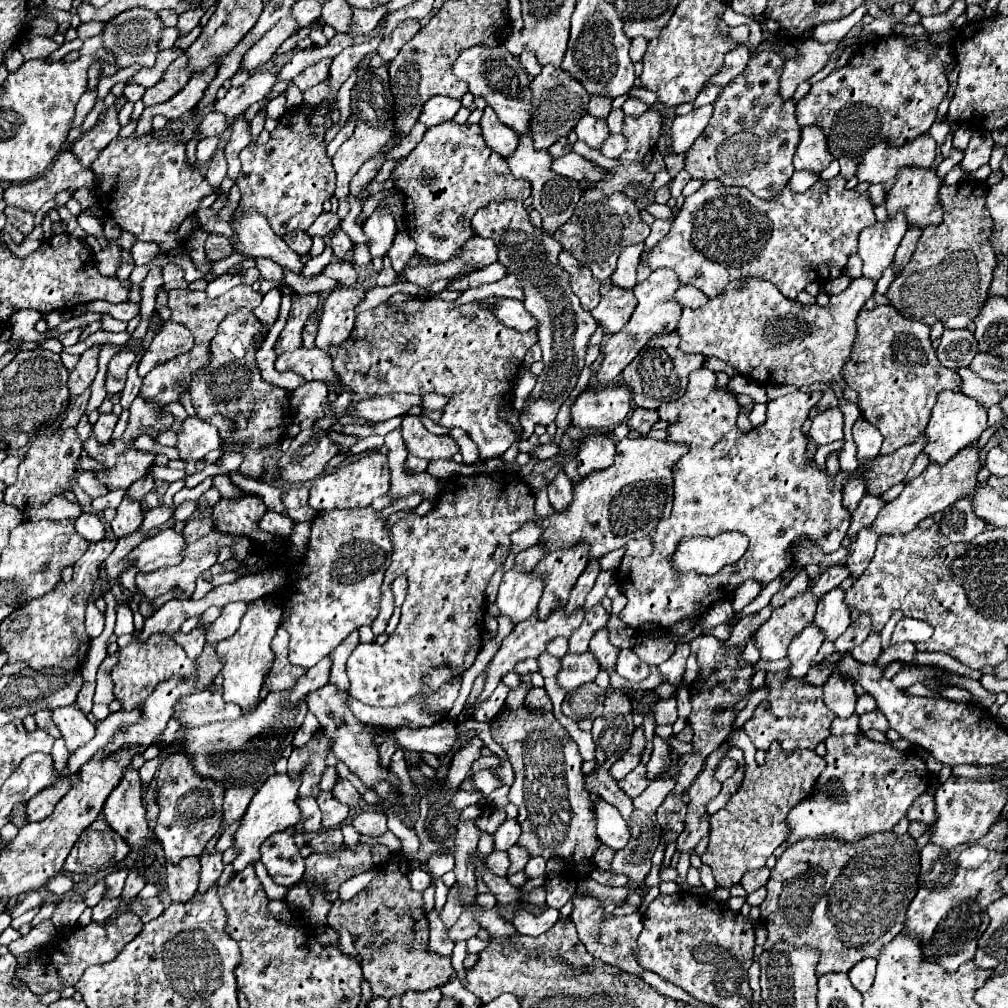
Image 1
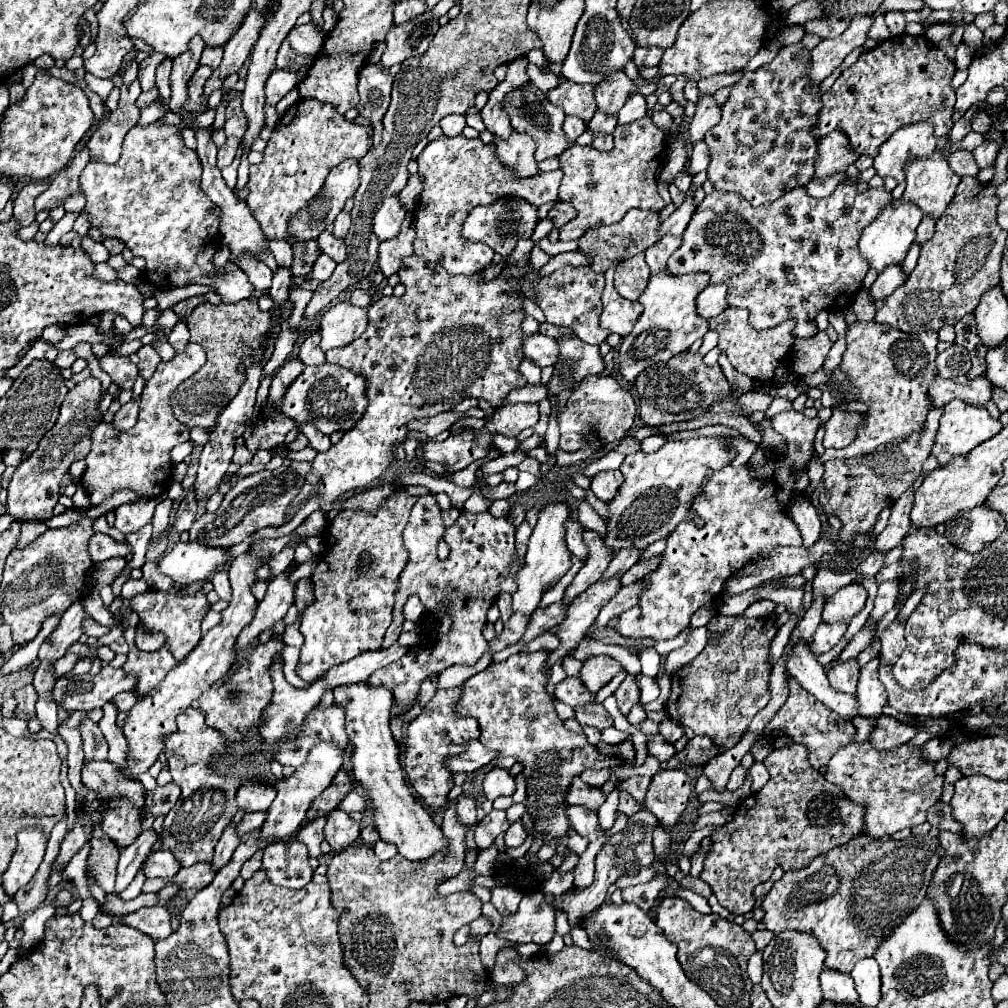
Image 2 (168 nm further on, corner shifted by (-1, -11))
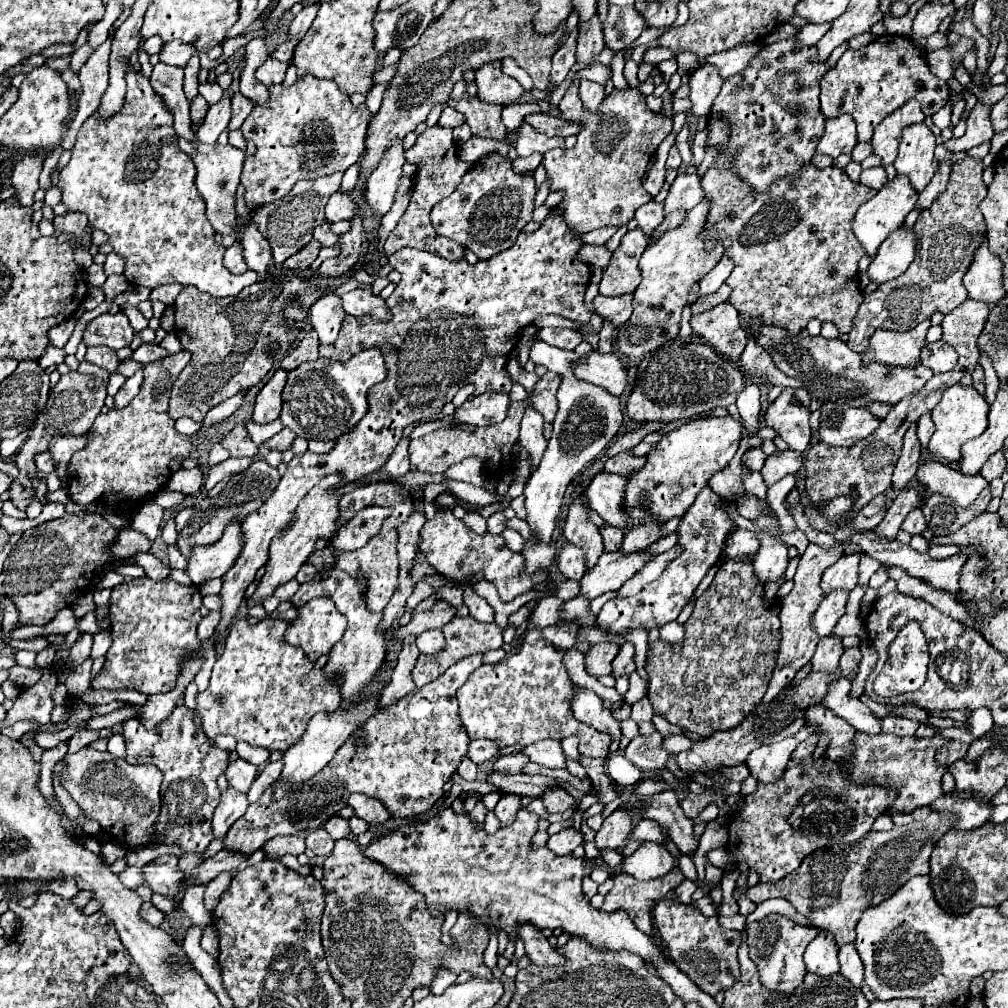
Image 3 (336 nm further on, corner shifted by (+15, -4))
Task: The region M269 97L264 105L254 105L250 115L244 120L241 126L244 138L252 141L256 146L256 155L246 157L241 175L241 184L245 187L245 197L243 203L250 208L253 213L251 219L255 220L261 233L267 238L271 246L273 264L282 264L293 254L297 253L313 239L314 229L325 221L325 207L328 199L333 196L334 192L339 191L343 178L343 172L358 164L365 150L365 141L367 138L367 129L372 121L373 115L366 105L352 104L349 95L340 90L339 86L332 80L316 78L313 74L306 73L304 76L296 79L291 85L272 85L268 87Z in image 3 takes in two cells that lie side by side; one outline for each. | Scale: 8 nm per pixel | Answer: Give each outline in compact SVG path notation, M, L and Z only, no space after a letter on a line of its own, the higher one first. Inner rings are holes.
M306 73L291 85L272 85L268 87L269 97L264 105L254 105L250 115L241 126L244 138L256 146L256 155L246 157L241 175L245 187L243 203L252 211L257 207L274 202L286 195L300 180L343 173L358 164L365 150L367 129L373 115L366 105L352 104L349 95L340 90L332 80L316 78Z
M343 173L315 177L312 180L300 180L288 192L288 195L261 205L253 211L251 219L255 220L261 233L271 246L273 264L282 264L297 253L313 239L314 229L325 221L325 207L334 192L339 191Z

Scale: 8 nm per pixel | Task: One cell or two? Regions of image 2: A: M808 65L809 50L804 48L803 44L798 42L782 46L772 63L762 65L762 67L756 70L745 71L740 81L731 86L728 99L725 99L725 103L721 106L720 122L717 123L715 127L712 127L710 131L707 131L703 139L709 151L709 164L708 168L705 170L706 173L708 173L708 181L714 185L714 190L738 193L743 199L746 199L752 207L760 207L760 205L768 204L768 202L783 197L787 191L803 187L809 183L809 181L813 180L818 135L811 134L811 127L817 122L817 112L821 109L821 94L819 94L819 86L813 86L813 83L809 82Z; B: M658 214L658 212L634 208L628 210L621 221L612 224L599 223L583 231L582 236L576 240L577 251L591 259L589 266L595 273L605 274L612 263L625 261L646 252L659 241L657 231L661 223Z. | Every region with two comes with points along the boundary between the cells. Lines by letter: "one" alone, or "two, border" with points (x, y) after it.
A: one
B: one

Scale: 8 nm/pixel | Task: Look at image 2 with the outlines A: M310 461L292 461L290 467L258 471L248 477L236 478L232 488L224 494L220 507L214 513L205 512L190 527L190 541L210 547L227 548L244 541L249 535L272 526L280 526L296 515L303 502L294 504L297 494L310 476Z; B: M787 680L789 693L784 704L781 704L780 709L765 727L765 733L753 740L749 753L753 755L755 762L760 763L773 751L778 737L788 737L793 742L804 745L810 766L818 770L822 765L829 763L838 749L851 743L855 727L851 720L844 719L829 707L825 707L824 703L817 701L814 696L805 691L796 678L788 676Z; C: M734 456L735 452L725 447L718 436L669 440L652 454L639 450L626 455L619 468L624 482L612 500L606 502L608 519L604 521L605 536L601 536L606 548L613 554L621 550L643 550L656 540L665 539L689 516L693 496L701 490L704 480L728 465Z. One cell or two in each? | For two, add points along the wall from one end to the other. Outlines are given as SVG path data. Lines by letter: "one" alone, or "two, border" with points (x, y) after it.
A: one
B: one
C: one

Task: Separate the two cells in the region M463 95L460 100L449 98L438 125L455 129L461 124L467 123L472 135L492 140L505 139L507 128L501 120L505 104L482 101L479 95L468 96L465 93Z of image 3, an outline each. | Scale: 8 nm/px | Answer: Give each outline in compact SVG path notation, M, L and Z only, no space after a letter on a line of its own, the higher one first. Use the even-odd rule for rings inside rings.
M463 94L460 100L449 98L447 105L455 108L466 117L472 135L490 138L492 140L505 139L507 131L502 123L501 115L505 104L494 104L480 100L479 95Z
M445 105L444 111L442 111L439 118L439 126L455 129L464 123L466 123L466 117L464 115L458 112L455 108Z

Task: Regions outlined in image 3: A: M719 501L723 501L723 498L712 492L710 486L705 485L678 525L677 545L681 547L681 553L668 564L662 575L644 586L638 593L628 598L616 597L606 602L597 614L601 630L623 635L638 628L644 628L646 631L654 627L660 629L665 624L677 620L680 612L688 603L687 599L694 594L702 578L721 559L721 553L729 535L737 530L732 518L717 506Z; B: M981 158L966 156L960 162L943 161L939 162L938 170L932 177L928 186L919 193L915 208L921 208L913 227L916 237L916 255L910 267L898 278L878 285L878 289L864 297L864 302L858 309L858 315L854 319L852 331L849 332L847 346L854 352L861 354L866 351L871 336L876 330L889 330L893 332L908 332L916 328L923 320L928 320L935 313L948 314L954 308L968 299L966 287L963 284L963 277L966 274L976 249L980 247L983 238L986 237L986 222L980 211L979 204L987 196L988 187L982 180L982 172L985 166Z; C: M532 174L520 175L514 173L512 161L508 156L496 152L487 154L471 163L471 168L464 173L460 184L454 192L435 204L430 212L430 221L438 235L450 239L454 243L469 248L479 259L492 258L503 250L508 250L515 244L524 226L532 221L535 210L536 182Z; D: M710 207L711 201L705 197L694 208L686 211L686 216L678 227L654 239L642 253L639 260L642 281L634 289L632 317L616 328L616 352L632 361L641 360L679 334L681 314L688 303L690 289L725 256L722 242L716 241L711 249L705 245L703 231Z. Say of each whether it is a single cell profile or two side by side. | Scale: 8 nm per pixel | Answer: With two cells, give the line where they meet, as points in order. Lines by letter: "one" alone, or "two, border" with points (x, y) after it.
A: one
B: two, border (953, 164), (950, 168), (945, 187), (922, 211)
C: one
D: one

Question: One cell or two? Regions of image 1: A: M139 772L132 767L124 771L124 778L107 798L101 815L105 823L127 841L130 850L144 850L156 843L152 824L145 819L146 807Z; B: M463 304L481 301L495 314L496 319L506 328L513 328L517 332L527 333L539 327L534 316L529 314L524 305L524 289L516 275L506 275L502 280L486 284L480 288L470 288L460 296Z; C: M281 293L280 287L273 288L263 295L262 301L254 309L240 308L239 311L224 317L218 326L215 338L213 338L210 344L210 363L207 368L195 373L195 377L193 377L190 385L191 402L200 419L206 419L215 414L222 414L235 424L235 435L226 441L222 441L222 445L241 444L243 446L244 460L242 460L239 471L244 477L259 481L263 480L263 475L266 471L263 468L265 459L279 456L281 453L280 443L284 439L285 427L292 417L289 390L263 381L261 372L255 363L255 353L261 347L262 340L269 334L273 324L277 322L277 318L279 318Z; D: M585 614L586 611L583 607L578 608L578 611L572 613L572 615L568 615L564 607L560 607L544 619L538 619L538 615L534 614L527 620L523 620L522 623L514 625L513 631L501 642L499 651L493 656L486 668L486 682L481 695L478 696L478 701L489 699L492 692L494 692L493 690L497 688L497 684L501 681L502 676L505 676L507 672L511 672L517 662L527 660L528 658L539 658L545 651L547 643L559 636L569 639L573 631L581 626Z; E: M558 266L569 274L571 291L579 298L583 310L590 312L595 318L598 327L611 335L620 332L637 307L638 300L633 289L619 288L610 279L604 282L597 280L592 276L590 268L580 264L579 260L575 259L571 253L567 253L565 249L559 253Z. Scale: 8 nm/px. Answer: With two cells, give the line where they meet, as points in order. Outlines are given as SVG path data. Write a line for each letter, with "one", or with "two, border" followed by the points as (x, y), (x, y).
A: one
B: two, border (481, 301), (492, 295), (513, 297), (523, 301)
C: two, border (252, 309), (254, 317), (261, 325), (261, 329), (254, 338), (261, 340)
D: one
E: two, border (601, 282), (599, 284), (599, 301), (590, 312)

